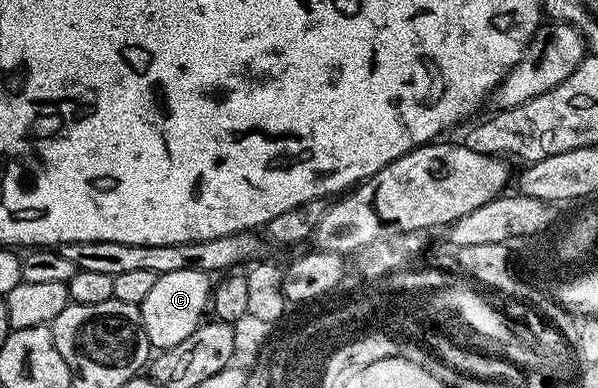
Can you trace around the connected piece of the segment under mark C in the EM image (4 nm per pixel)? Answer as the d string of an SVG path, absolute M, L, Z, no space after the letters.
M172 270L169 274L156 276L149 294L145 294L143 301L138 304L152 349L172 348L177 346L177 342L185 342L185 338L189 338L189 334L193 334L193 330L204 323L212 291L212 277L201 270Z

